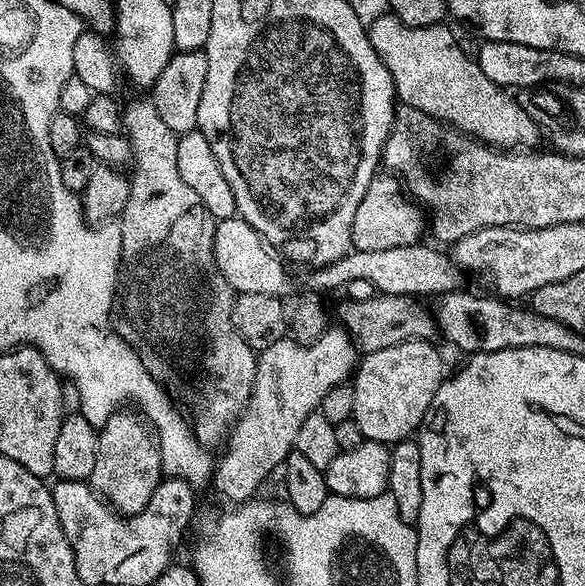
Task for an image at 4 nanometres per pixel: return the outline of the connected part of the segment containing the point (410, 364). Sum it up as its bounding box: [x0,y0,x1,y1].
[352,340,444,446]

